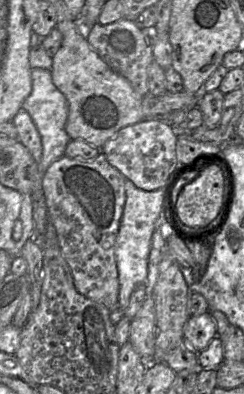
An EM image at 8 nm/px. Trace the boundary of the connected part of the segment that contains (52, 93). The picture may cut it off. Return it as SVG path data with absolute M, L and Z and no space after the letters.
M41 68L32 69L32 91L22 104L35 124L42 144L42 157L39 162L40 170L45 172L55 161L65 155L65 149L71 138L65 130L69 104L65 96L55 87L51 73Z

